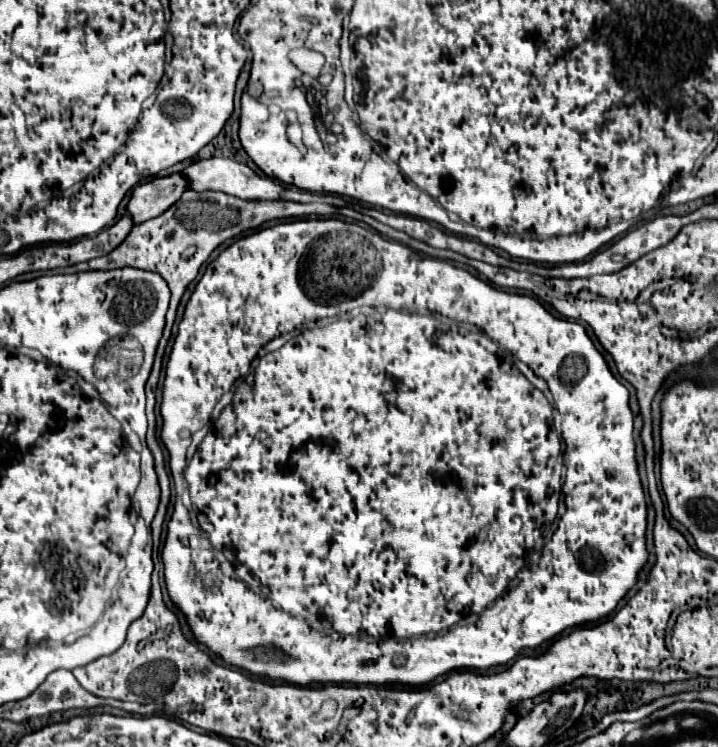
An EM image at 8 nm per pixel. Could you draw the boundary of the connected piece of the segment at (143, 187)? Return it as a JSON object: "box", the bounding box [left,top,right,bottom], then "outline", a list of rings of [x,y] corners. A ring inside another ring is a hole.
{"box":[127,173,187,225],"outline":[[[173,173],[169,177],[157,177],[137,185],[127,203],[127,213],[131,215],[133,225],[159,217],[169,205],[173,205],[181,197],[185,189],[187,187],[185,179],[181,179],[181,173]]]}

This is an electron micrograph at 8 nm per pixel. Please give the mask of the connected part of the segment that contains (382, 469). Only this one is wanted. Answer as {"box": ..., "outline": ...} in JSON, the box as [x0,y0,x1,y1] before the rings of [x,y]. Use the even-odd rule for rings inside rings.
{"box":[161,219,647,685],"outline":[[[305,219],[305,221],[293,221],[293,223],[279,223],[279,225],[275,225],[275,227],[267,227],[267,229],[261,229],[261,231],[257,231],[257,233],[253,233],[253,235],[247,235],[247,237],[243,237],[243,239],[239,239],[239,241],[235,241],[235,243],[231,243],[231,245],[229,245],[229,247],[227,247],[227,249],[225,249],[225,251],[223,251],[223,253],[221,253],[221,255],[219,255],[219,257],[217,257],[217,259],[215,259],[215,261],[211,261],[211,269],[213,269],[213,273],[209,273],[209,267],[207,267],[207,271],[205,271],[205,275],[203,275],[203,277],[201,277],[201,281],[199,281],[199,283],[197,283],[197,287],[195,287],[195,291],[193,291],[193,295],[191,295],[191,299],[189,299],[189,301],[187,301],[187,307],[185,307],[185,315],[183,315],[183,319],[181,319],[181,323],[179,323],[179,333],[177,333],[177,337],[175,337],[175,343],[173,343],[173,349],[171,349],[171,355],[169,355],[169,363],[167,363],[167,377],[165,377],[165,387],[163,387],[163,403],[161,403],[161,417],[163,417],[163,443],[165,443],[165,447],[167,447],[167,450],[168,450],[168,452],[169,452],[169,468],[170,468],[170,472],[171,472],[171,475],[172,475],[172,478],[173,478],[173,481],[174,481],[174,486],[175,486],[175,490],[176,490],[176,491],[177,491],[177,501],[176,501],[176,503],[175,503],[175,504],[174,504],[174,511],[173,511],[173,517],[171,517],[171,521],[169,521],[169,531],[167,531],[167,536],[166,536],[166,539],[165,539],[165,547],[163,547],[163,565],[164,565],[164,579],[165,579],[165,585],[167,585],[167,591],[169,591],[169,597],[171,597],[171,599],[173,599],[173,603],[175,603],[175,605],[177,605],[177,607],[179,607],[179,609],[181,609],[181,611],[183,611],[183,613],[185,613],[185,617],[187,617],[187,621],[189,621],[189,625],[191,625],[191,629],[193,629],[193,633],[195,633],[195,637],[197,637],[197,641],[199,641],[199,643],[203,643],[203,645],[205,645],[205,647],[209,647],[209,649],[211,649],[211,651],[213,651],[213,653],[217,653],[217,655],[221,655],[221,657],[223,657],[223,659],[225,659],[225,661],[227,661],[227,663],[229,663],[229,665],[235,665],[235,667],[243,667],[243,669],[247,669],[247,671],[249,671],[249,673],[253,673],[253,675],[267,675],[267,677],[271,677],[271,679],[281,679],[281,681],[287,681],[287,683],[295,683],[295,685],[311,685],[311,683],[333,683],[333,681],[331,681],[331,679],[335,679],[335,677],[337,677],[337,679],[349,679],[349,683],[375,683],[375,685],[385,685],[385,683],[405,683],[405,685],[427,685],[427,683],[431,683],[431,681],[433,681],[433,679],[435,679],[435,677],[439,677],[439,675],[445,675],[445,673],[449,673],[449,671],[455,671],[455,669],[461,669],[461,667],[465,667],[465,665],[473,665],[473,669],[475,669],[475,667],[477,667],[477,669],[479,669],[479,667],[481,667],[481,665],[485,665],[485,667],[481,667],[481,669],[489,669],[489,667],[487,667],[487,665],[491,665],[491,667],[493,667],[493,665],[507,665],[507,663],[511,663],[511,659],[515,659],[515,657],[519,657],[519,653],[523,653],[523,651],[525,651],[525,649],[537,649],[537,647],[539,647],[539,645],[543,645],[543,643],[547,643],[547,641],[551,641],[551,637],[555,637],[555,635],[557,635],[557,633],[561,633],[561,631],[563,631],[563,629],[565,629],[565,623],[567,623],[567,629],[573,629],[573,627],[579,627],[579,625],[583,625],[583,623],[589,623],[589,621],[597,621],[597,619],[603,619],[603,617],[607,617],[607,615],[609,615],[609,613],[611,613],[611,611],[613,611],[613,609],[615,609],[615,607],[617,607],[617,603],[619,603],[619,599],[621,599],[621,597],[623,597],[623,595],[625,595],[625,593],[627,593],[627,591],[629,591],[629,589],[631,589],[631,587],[633,587],[633,585],[635,585],[635,581],[637,581],[637,573],[639,573],[639,569],[641,569],[641,567],[643,567],[643,565],[645,565],[645,563],[647,563],[647,547],[645,547],[645,537],[643,537],[643,533],[645,533],[645,493],[643,493],[643,487],[641,487],[641,481],[639,481],[639,473],[637,473],[637,461],[635,461],[635,441],[633,441],[633,415],[631,415],[631,409],[629,409],[629,405],[627,405],[627,403],[629,403],[629,391],[627,391],[627,389],[625,389],[625,387],[623,387],[623,385],[621,385],[621,383],[619,383],[619,381],[617,381],[617,379],[615,379],[615,377],[613,377],[613,373],[611,373],[611,371],[609,371],[609,367],[607,367],[607,363],[605,363],[605,359],[603,359],[603,355],[601,355],[601,353],[599,353],[599,351],[597,351],[597,349],[595,349],[595,345],[593,345],[593,341],[591,341],[591,339],[589,339],[589,335],[587,335],[587,333],[585,333],[585,329],[583,329],[583,327],[581,327],[581,325],[579,325],[579,323],[573,323],[573,321],[567,321],[567,319],[557,319],[557,317],[553,317],[553,315],[551,315],[551,313],[549,313],[549,311],[547,311],[547,309],[545,309],[545,307],[543,307],[543,305],[539,305],[539,303],[537,303],[537,301],[535,301],[535,299],[531,299],[531,297],[527,297],[527,295],[513,295],[513,293],[505,293],[505,291],[497,291],[497,289],[493,289],[493,287],[491,287],[491,285],[487,285],[487,283],[485,283],[485,281],[481,281],[481,279],[477,279],[477,277],[473,277],[473,275],[471,275],[471,273],[467,273],[467,271],[465,271],[465,269],[459,269],[459,267],[455,267],[455,265],[451,265],[451,263],[447,263],[447,261],[441,261],[441,259],[429,259],[429,257],[425,257],[425,255],[421,255],[421,253],[417,253],[417,251],[413,251],[413,249],[409,249],[409,247],[405,247],[405,245],[401,245],[401,243],[393,243],[393,241],[387,241],[387,239],[383,239],[383,237],[381,237],[381,235],[377,235],[377,233],[375,233],[375,231],[369,231],[369,229],[363,229],[363,227],[361,227],[361,226],[360,226],[360,225],[359,225],[359,224],[357,224],[357,223],[348,223],[348,222],[345,222],[345,221],[337,221],[337,219]],[[371,307],[373,307],[373,308],[376,308],[376,307],[387,307],[387,311],[385,311],[385,313],[383,313],[383,315],[375,315],[375,321],[371,321],[371,319],[369,319],[369,317],[367,317],[367,316],[368,316],[368,315],[369,315],[369,308],[371,308]],[[259,349],[261,349],[261,351],[260,351],[260,353],[266,353],[266,354],[265,354],[265,355],[261,355],[261,356],[260,356],[260,357],[259,357],[259,364],[258,364],[258,367],[257,367],[257,371],[255,371],[255,373],[253,373],[253,375],[257,375],[257,379],[253,379],[253,375],[249,375],[249,376],[248,376],[248,377],[247,377],[247,378],[245,378],[245,381],[247,381],[247,380],[248,380],[248,383],[247,383],[247,384],[253,384],[253,387],[249,387],[249,391],[253,391],[253,395],[249,395],[249,399],[245,399],[245,387],[243,387],[243,385],[241,385],[241,389],[239,389],[239,391],[237,391],[237,395],[235,395],[235,401],[233,401],[233,405],[229,405],[229,404],[230,404],[230,403],[231,403],[231,402],[232,402],[232,399],[233,399],[233,394],[234,394],[234,392],[235,392],[235,389],[236,389],[236,387],[237,387],[237,386],[238,386],[238,385],[239,385],[239,384],[240,384],[240,382],[241,382],[241,381],[242,381],[242,380],[239,380],[239,381],[237,381],[237,382],[236,382],[236,383],[235,383],[235,379],[239,379],[239,377],[245,377],[245,375],[247,375],[247,373],[249,373],[249,365],[251,365],[251,361],[253,361],[253,359],[255,359],[255,357],[257,357],[257,353],[259,353]],[[553,407],[555,407],[555,411],[557,411],[557,413],[559,413],[559,415],[561,415],[561,419],[563,419],[563,421],[561,421],[561,439],[559,439],[559,433],[553,433],[553,431],[551,431],[551,425],[553,425],[553,413],[555,413],[555,411],[553,411]],[[211,413],[212,413],[212,418],[213,418],[213,419],[217,419],[217,418],[218,418],[218,417],[219,417],[219,415],[220,415],[220,414],[221,414],[221,417],[219,417],[219,419],[217,419],[217,421],[215,421],[215,423],[213,423],[213,425],[211,425],[211,431],[209,431],[209,435],[207,435],[207,437],[205,437],[205,439],[203,439],[203,443],[201,443],[201,445],[199,445],[199,449],[197,449],[197,453],[195,453],[195,455],[193,455],[193,452],[194,452],[194,447],[193,447],[193,441],[192,441],[192,442],[191,442],[191,441],[189,441],[189,439],[191,439],[191,438],[193,438],[193,433],[195,433],[195,431],[199,431],[199,429],[201,429],[201,427],[205,427],[205,425],[207,425],[207,423],[209,423],[209,421],[211,421]],[[561,451],[563,451],[563,463],[565,463],[565,483],[563,483],[563,487],[561,487],[561,479],[563,479],[563,463],[561,463]],[[182,473],[185,473],[185,479],[187,479],[187,485],[189,485],[189,495],[191,495],[191,501],[193,501],[193,507],[195,507],[195,511],[197,511],[197,519],[199,519],[199,525],[201,525],[201,529],[203,529],[203,531],[205,531],[205,533],[207,533],[207,535],[209,535],[209,539],[207,539],[207,537],[205,537],[205,533],[203,533],[203,531],[197,531],[197,529],[195,529],[195,525],[193,525],[193,523],[191,523],[191,519],[189,519],[189,511],[187,511],[187,509],[185,509],[185,505],[183,505],[183,503],[182,503],[182,500],[181,500],[181,494],[182,494],[182,491],[184,491],[184,490],[185,490],[185,480],[184,480],[184,478],[181,478],[181,477],[182,477]],[[559,491],[563,491],[563,499],[561,499],[561,505],[565,505],[565,513],[559,513],[559,518],[558,518],[558,517],[557,517],[557,518],[556,518],[556,519],[555,519],[555,515],[557,515],[557,505],[559,505]],[[551,524],[552,524],[552,525],[554,525],[554,526],[553,526],[553,529],[554,529],[554,531],[555,531],[555,530],[556,530],[556,529],[557,529],[557,531],[555,531],[555,533],[553,533],[553,535],[552,535],[552,537],[551,537],[551,539],[549,539],[549,543],[545,543],[545,535],[547,535],[547,529],[549,529],[549,525],[551,525]],[[213,547],[215,547],[215,549],[219,549],[219,551],[223,551],[223,553],[225,553],[225,557],[229,557],[229,561],[231,561],[231,563],[233,563],[233,567],[235,567],[235,573],[237,573],[237,579],[231,579],[231,577],[225,577],[225,575],[223,575],[223,573],[221,573],[221,569],[219,569],[219,561],[217,561],[217,557],[215,557],[215,555],[213,555]],[[527,558],[528,558],[528,559],[529,559],[529,560],[530,560],[530,561],[531,561],[531,562],[532,562],[532,563],[534,563],[534,564],[537,564],[537,565],[529,565],[529,567],[525,567],[525,571],[519,571],[519,569],[521,569],[521,567],[523,567],[523,565],[525,565],[525,561],[527,561]],[[285,585],[299,585],[299,587],[295,587],[295,589],[293,589],[293,591],[295,591],[295,593],[297,593],[297,595],[295,595],[295,597],[297,597],[297,599],[295,599],[295,601],[293,601],[293,603],[289,603],[289,587],[285,587]],[[297,611],[301,611],[301,613],[299,613],[299,615],[301,615],[301,617],[305,617],[305,621],[301,621],[301,627],[303,627],[303,625],[305,625],[305,631],[307,631],[307,625],[309,625],[309,631],[311,631],[311,623],[317,623],[317,627],[325,627],[325,629],[327,629],[327,641],[325,641],[325,649],[323,649],[323,643],[321,643],[321,637],[323,637],[323,635],[321,635],[321,633],[323,633],[323,631],[325,631],[325,629],[315,629],[315,631],[317,631],[317,633],[319,633],[319,643],[317,643],[317,645],[315,645],[315,649],[313,649],[313,651],[311,651],[311,653],[307,653],[307,651],[301,651],[301,653],[299,653],[299,651],[297,651]],[[465,615],[477,615],[477,619],[475,619],[475,623],[473,623],[473,625],[459,625],[459,627],[453,627],[453,625],[455,625],[455,623],[459,623],[459,621],[461,621],[461,619],[465,619]],[[261,649],[267,649],[267,651],[279,651],[279,653],[281,653],[281,657],[277,657],[277,659],[271,659],[271,657],[261,657],[261,655],[259,655],[259,653],[261,653]]]}

